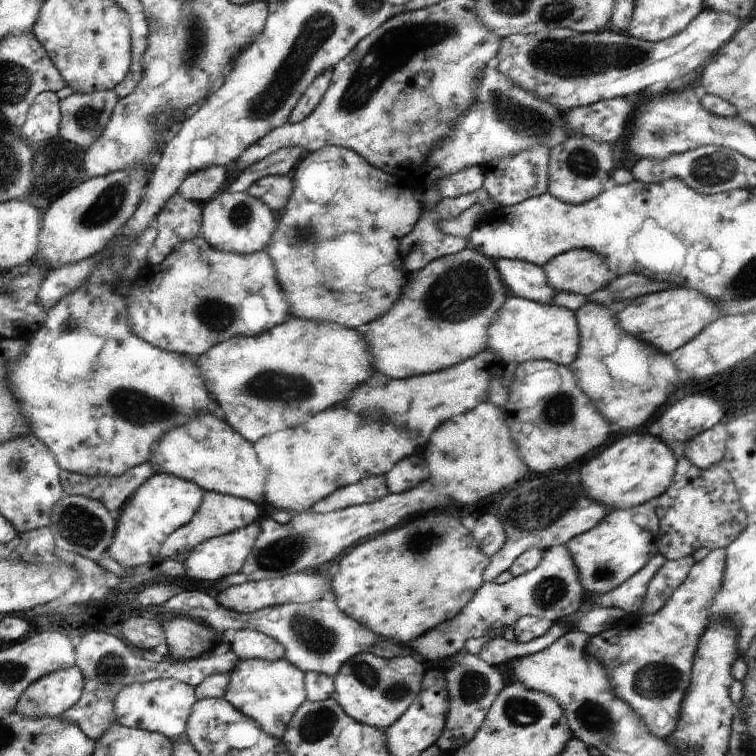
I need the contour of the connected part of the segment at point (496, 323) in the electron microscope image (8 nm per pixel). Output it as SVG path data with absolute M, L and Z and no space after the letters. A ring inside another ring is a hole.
M522 297L506 298L486 334L488 334L487 350L498 354L505 364L550 360L569 367L581 350L581 332L576 312L556 304L542 304Z

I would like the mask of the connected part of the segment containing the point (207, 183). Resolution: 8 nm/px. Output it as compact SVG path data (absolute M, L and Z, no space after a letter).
M213 166L196 171L181 184L178 194L184 200L203 205L219 194L218 190L222 188L222 184L226 180L227 171L226 167L222 166Z

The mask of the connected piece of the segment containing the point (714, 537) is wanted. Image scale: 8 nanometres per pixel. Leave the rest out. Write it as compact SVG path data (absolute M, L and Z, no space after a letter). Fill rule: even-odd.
M721 463L708 470L691 465L684 477L677 477L669 490L658 498L657 515L661 520L660 552L668 560L690 556L705 546L708 550L726 548L746 530L749 515L741 506L736 482Z

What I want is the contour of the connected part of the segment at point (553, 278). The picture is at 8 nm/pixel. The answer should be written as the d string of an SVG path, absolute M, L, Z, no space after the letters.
M586 249L562 253L543 268L555 290L584 296L604 288L617 277L598 253Z

